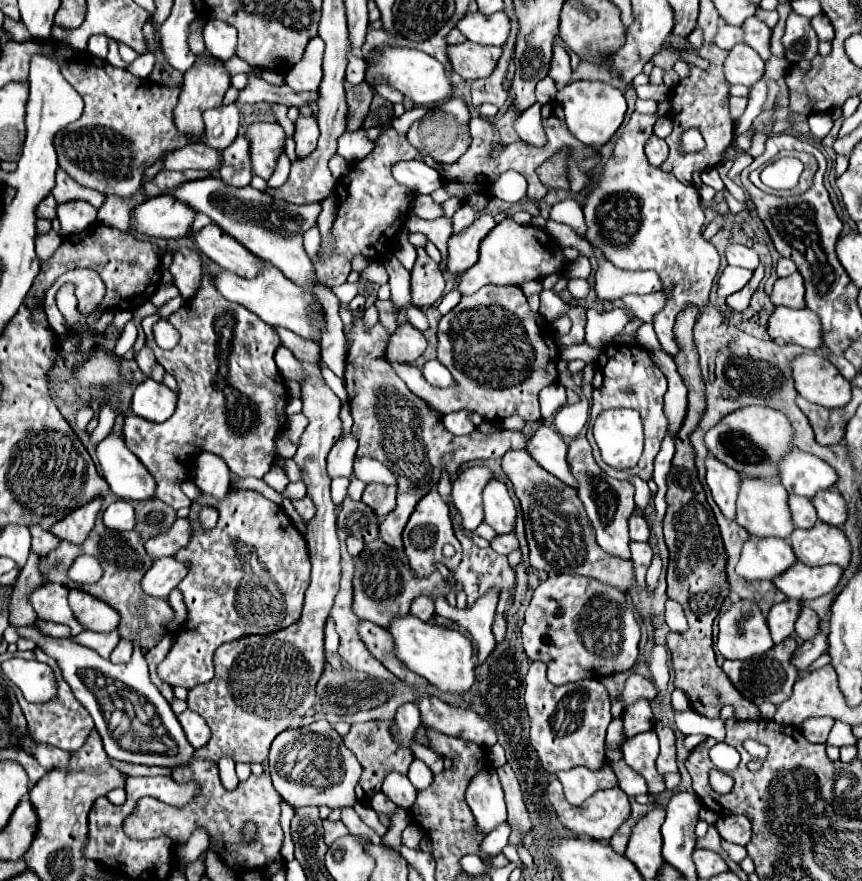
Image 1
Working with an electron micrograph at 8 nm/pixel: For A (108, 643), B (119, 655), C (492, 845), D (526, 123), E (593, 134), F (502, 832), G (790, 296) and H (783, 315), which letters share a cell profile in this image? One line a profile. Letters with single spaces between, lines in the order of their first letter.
A
B
C F
D
E
G
H

